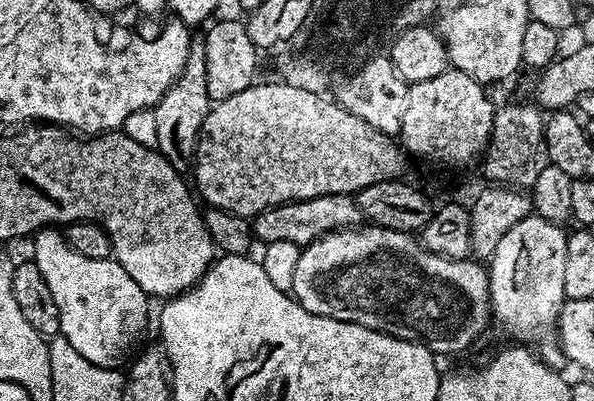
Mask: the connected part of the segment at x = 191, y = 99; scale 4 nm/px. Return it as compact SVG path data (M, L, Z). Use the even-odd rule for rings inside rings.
M191 36L190 54L184 63L184 71L180 71L178 78L152 109L156 119L157 150L177 173L183 175L189 174L195 164L198 138L212 108L208 95L208 63L204 63L205 42L205 36Z

